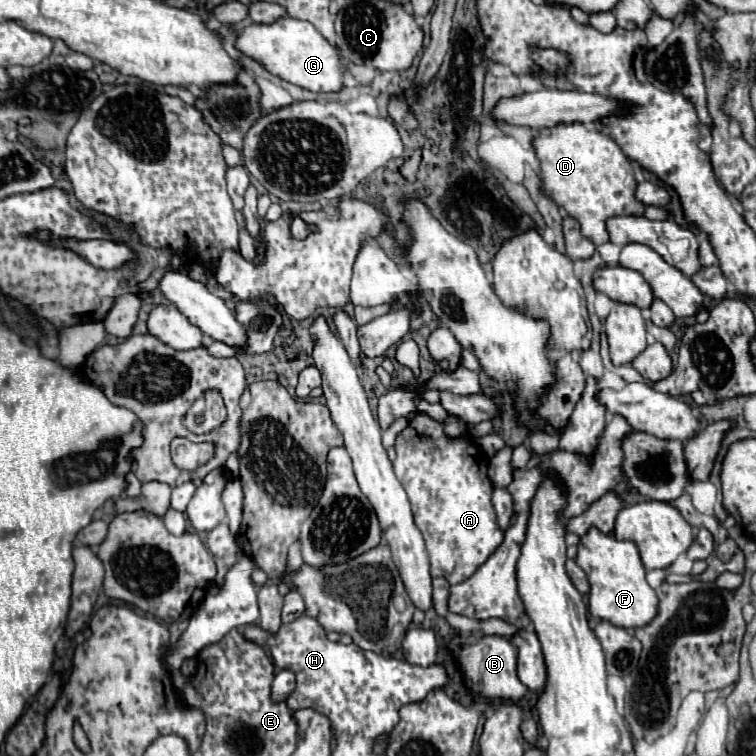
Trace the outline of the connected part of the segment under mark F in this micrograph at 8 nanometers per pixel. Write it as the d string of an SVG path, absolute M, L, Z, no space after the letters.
M592 527L578 541L576 563L590 581L588 609L594 617L618 627L642 627L656 615L658 599L654 589L646 583L646 571L634 541L618 541L614 535L606 535Z

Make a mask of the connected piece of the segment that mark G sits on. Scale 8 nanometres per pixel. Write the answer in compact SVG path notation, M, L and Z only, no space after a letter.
M282 17L272 25L250 25L238 29L236 47L260 61L264 69L282 77L288 83L300 85L314 93L340 93L344 89L344 61L336 45L332 45L326 37L322 37L314 25L308 21Z

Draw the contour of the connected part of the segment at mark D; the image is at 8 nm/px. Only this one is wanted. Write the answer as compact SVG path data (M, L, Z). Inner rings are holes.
M580 123L558 125L542 129L540 137L534 139L534 147L542 165L544 193L580 223L582 235L594 245L610 241L606 229L606 221L610 217L644 215L646 205L636 199L638 183L634 179L634 165L610 137L590 131Z

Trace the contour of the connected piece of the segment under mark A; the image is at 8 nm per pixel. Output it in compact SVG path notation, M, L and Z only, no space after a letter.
M424 413L412 419L408 429L404 429L398 435L396 453L398 455L394 459L394 473L408 493L408 499L412 503L414 523L424 535L426 551L430 555L432 577L444 577L448 579L450 585L466 581L504 541L504 531L498 527L496 513L490 501L492 483L486 475L488 459L468 437L458 437L458 439L448 437L444 433L442 423L436 423Z

